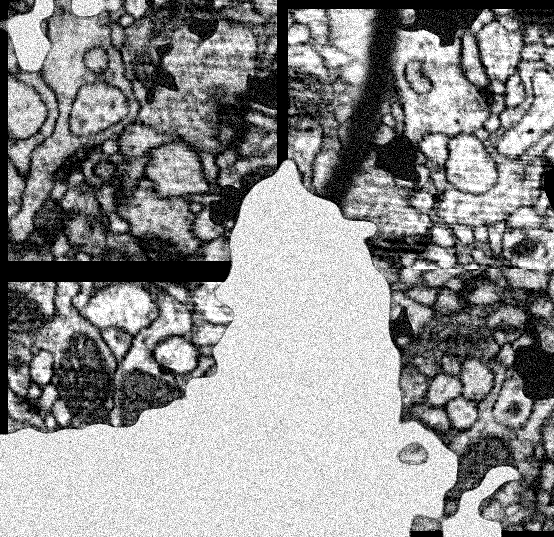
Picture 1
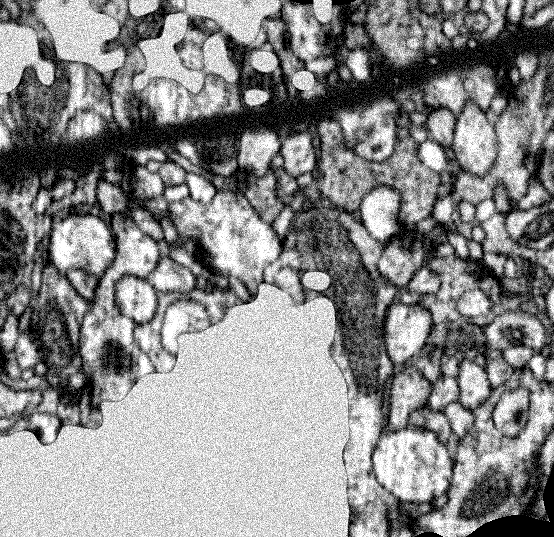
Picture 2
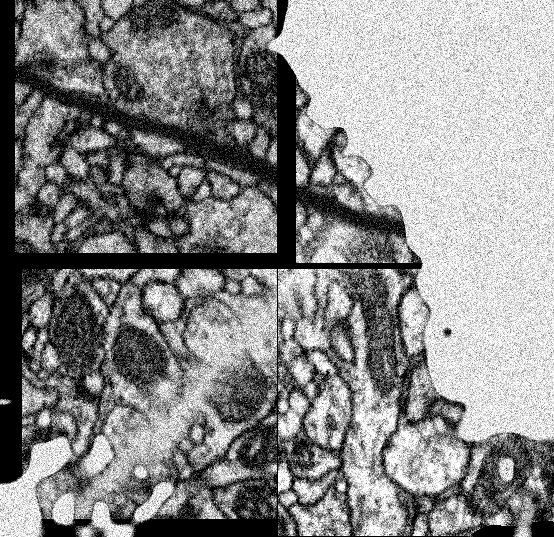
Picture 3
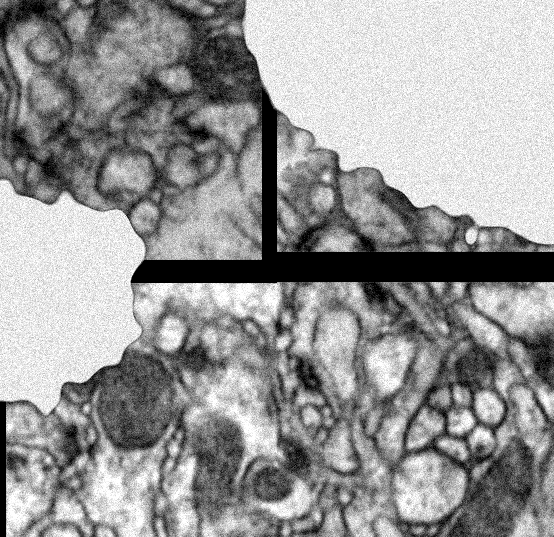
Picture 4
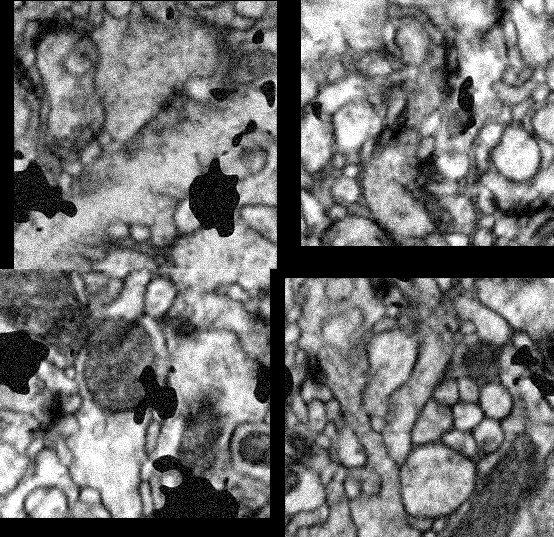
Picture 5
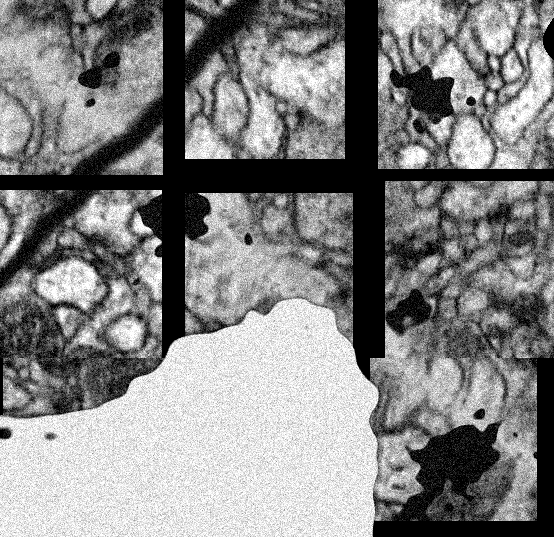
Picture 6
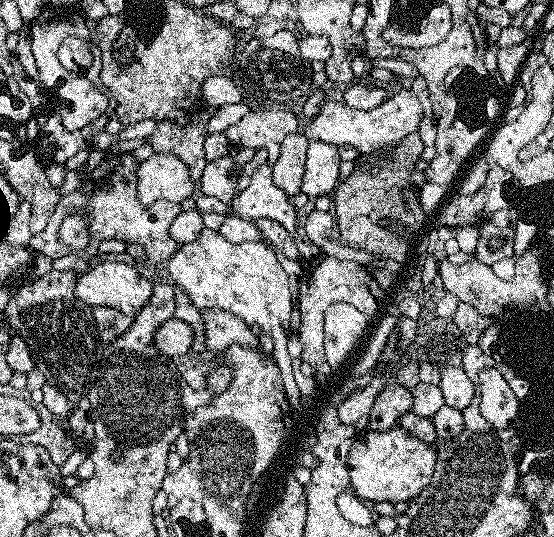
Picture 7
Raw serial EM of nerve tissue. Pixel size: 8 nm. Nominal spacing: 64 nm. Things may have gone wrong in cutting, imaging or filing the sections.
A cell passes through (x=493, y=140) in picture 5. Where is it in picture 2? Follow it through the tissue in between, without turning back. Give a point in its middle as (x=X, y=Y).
(x=441, y=126)

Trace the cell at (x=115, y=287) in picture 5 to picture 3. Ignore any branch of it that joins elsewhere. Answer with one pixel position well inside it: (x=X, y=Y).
(x=110, y=289)

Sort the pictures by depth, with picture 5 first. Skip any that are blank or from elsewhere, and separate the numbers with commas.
5, 4, 7, 6, 1, 3, 2

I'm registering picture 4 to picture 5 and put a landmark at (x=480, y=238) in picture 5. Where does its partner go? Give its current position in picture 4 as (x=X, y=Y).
(x=458, y=247)

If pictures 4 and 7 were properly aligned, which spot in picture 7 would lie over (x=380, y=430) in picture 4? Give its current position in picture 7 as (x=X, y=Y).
(x=344, y=407)

